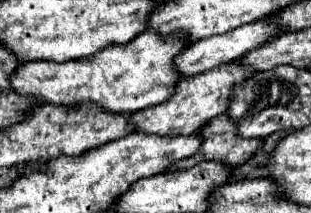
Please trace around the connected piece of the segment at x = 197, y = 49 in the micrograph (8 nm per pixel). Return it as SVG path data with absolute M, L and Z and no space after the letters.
M260 19L256 23L250 23L250 25L244 25L244 27L236 27L224 35L214 35L214 37L208 37L204 41L196 41L194 45L186 47L180 55L174 57L174 69L178 75L182 77L190 77L190 75L200 75L200 73L206 73L214 67L220 67L224 63L232 63L236 59L240 59L246 51L250 49L256 49L256 45L264 45L268 43L272 37L278 35L278 29L274 25L274 21L270 19Z

